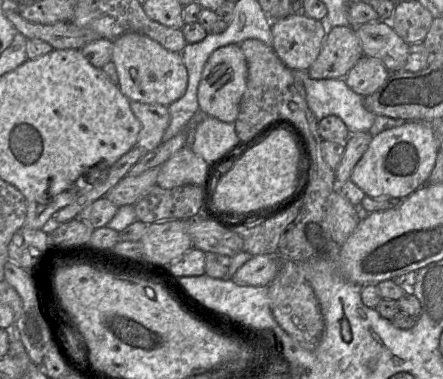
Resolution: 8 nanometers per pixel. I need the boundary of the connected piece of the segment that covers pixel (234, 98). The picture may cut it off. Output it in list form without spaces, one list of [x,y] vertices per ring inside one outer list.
[[[228,44],[216,49],[208,58],[197,90],[199,110],[220,121],[234,123],[246,90],[248,65],[239,44]]]

